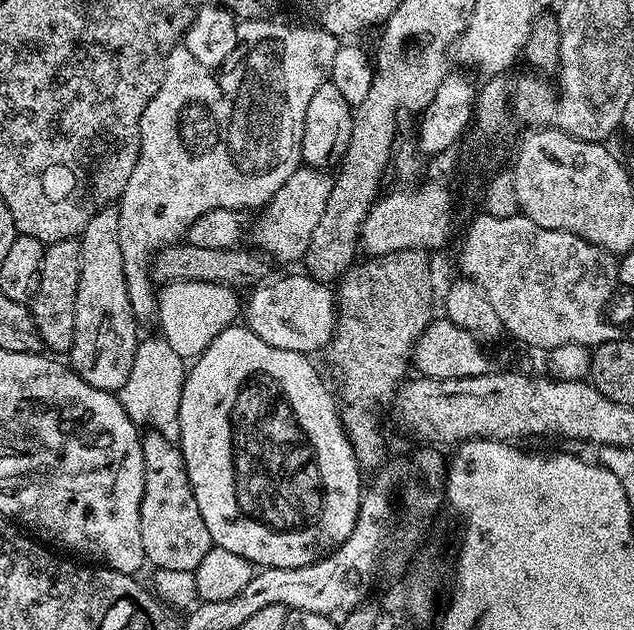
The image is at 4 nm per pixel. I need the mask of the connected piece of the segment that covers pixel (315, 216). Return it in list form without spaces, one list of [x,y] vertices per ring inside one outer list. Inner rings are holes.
[[[301,166],[274,194],[270,203],[264,205],[256,225],[251,225],[250,240],[259,251],[265,252],[273,261],[303,261],[306,250],[310,246],[310,234],[314,234],[318,222],[328,205],[333,177],[327,171]]]

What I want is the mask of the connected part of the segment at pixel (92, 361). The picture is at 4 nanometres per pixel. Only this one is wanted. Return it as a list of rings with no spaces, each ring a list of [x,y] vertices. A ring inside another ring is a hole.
[[[109,206],[98,210],[90,222],[86,222],[80,233],[80,277],[78,278],[78,302],[74,306],[74,346],[70,353],[71,371],[79,376],[91,388],[119,393],[126,378],[130,378],[130,366],[134,366],[138,335],[138,321],[130,306],[130,294],[126,290],[126,274],[122,266],[122,246],[118,242],[119,207]]]

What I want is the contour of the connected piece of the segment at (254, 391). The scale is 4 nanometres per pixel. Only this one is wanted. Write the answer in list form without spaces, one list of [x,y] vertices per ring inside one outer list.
[[[233,326],[222,330],[218,338],[214,338],[214,342],[206,346],[204,353],[195,357],[193,364],[196,365],[187,369],[182,386],[182,398],[178,406],[178,447],[184,459],[192,493],[198,502],[198,510],[202,510],[202,522],[206,522],[206,530],[210,530],[210,538],[215,547],[230,550],[230,554],[238,554],[260,568],[297,568],[312,564],[333,551],[351,534],[360,513],[362,469],[356,460],[352,444],[348,441],[348,435],[344,433],[344,423],[340,421],[337,401],[333,393],[332,396],[328,393],[319,370],[310,361],[312,360],[302,353],[270,346],[247,326]]]

